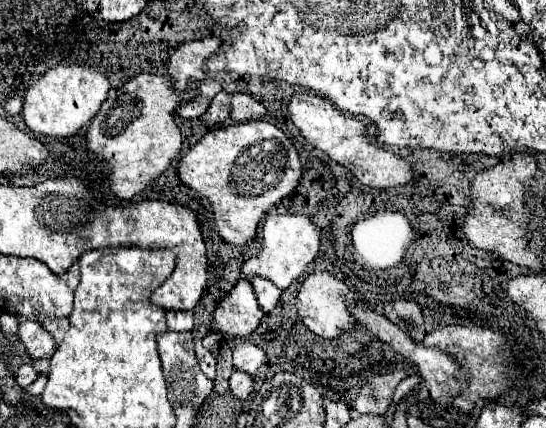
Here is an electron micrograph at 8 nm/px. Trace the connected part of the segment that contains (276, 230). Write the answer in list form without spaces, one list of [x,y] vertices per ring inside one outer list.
[[[270,213],[264,221],[260,249],[242,265],[242,277],[250,279],[254,275],[270,279],[282,291],[298,279],[314,261],[320,249],[320,233],[314,223],[304,215],[274,215]]]

